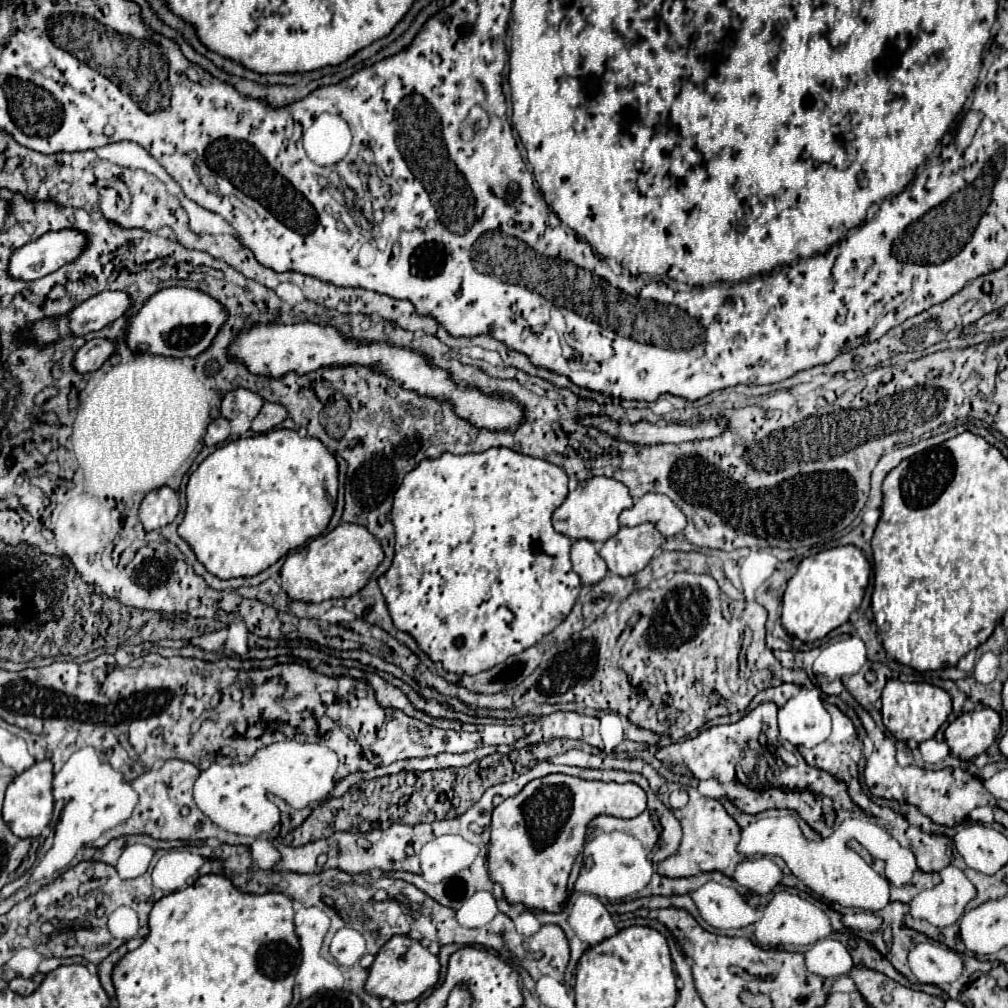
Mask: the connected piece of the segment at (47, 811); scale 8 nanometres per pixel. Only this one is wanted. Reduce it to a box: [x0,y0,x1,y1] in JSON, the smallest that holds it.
[2,760,54,838]

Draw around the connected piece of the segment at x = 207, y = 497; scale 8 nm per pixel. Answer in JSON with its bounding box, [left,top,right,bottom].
[178,430,338,580]

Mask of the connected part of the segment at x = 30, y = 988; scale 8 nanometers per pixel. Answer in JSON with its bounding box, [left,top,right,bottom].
[10,978,36,996]

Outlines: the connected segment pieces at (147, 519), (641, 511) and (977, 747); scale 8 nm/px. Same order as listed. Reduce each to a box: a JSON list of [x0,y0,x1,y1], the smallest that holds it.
[[140,486,178,532],[620,494,686,538],[946,708,1002,760]]

